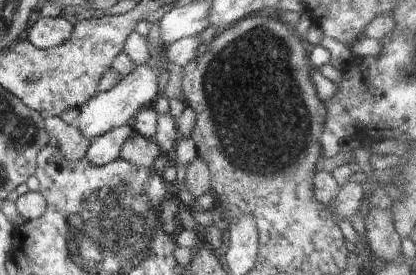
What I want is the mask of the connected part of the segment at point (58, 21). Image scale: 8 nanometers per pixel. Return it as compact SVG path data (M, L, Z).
M59 16L55 19L35 17L23 38L37 49L48 49L59 46L70 39L73 29L73 20L66 21Z

